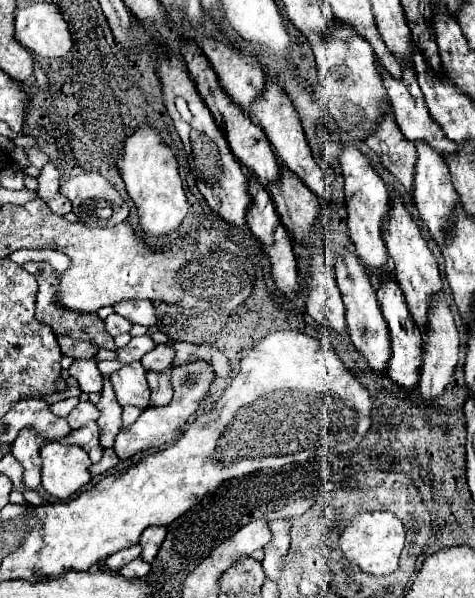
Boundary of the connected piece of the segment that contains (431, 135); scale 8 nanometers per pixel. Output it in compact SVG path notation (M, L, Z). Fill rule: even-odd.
M375 57L375 67L377 67L379 73L381 73L383 87L387 89L389 101L391 101L391 105L393 105L393 115L395 115L395 121L397 121L401 133L403 133L409 141L417 141L417 139L427 141L427 143L429 143L433 149L437 149L441 155L445 155L445 153L457 153L457 143L451 141L451 139L447 139L445 133L443 133L443 129L441 129L441 127L431 119L431 115L427 113L427 105L425 105L423 93L421 93L421 89L419 89L419 85L417 85L417 75L415 75L415 71L413 71L411 61L405 63L405 67L403 67L399 79L393 77L393 75L389 75L389 73L385 71L385 67L379 63L377 57Z

